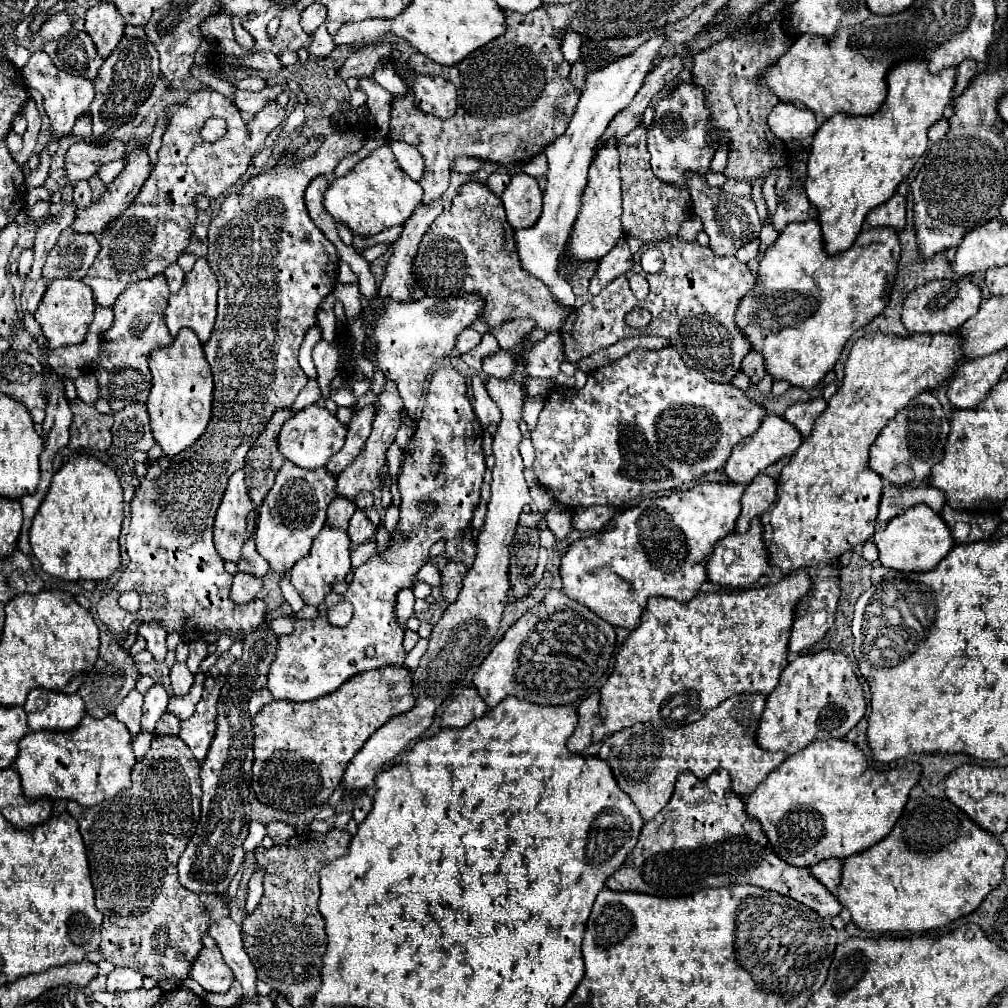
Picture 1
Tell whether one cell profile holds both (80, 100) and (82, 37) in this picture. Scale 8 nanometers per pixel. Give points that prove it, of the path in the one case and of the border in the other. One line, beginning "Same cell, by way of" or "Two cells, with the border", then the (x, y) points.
Two cells, with the border (44, 50), (58, 68), (74, 76), (81, 76), (82, 78), (94, 81)

